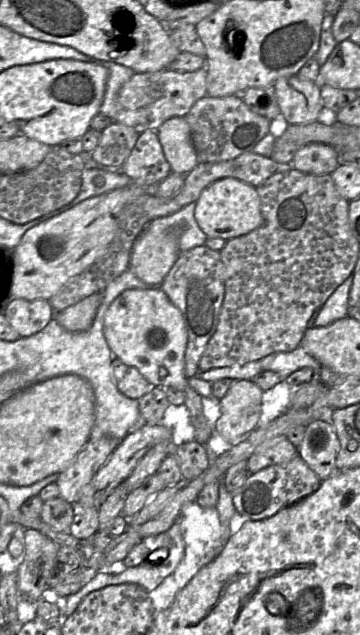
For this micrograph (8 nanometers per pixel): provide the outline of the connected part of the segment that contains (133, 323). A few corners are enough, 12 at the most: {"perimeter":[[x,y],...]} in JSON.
{"perimeter":[[159,287],[123,291],[105,313],[113,356],[184,392],[205,445],[217,400],[185,375],[182,313]]}

